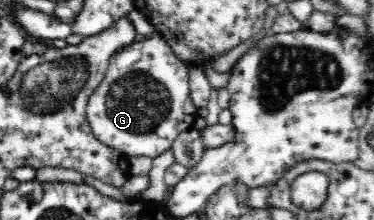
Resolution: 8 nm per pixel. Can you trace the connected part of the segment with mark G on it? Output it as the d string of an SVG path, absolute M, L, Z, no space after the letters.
M158 33L119 49L110 58L100 85L90 94L85 107L93 134L129 157L154 158L171 149L178 135L190 130L198 118L189 88L189 68Z

